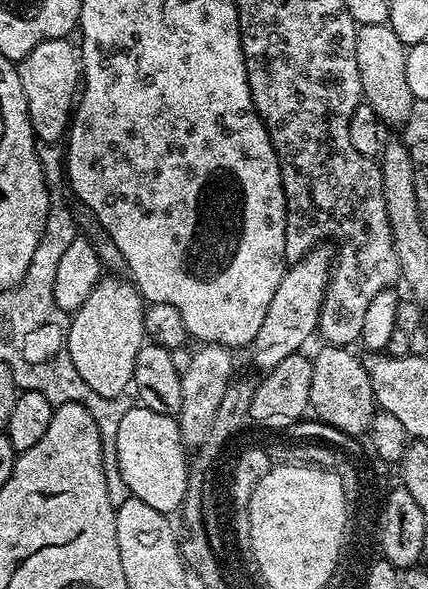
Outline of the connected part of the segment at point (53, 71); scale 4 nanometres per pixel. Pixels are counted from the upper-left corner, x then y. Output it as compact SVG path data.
M69 38L44 41L17 64L34 137L42 143L57 144L58 138L67 134L72 122L76 96L80 91L80 51L70 42Z

